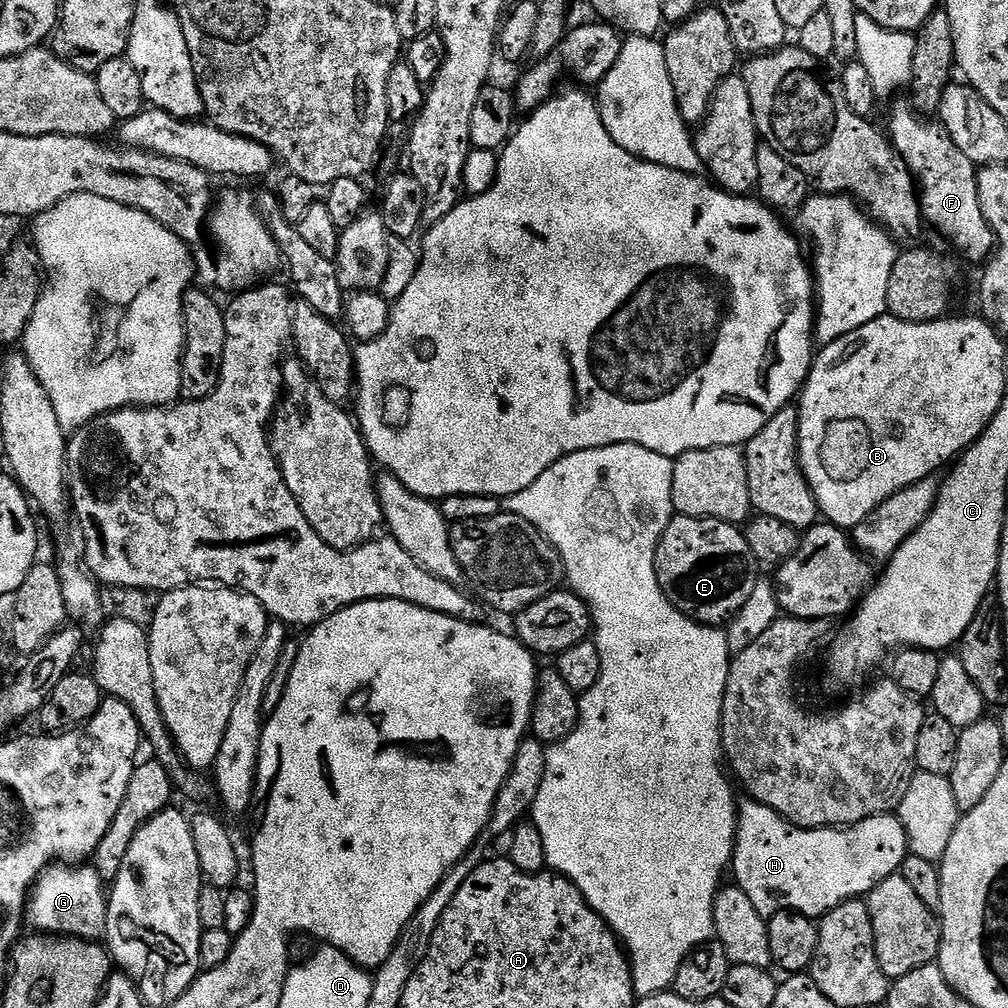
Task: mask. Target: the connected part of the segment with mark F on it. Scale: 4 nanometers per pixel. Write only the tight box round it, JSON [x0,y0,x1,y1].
[886,98,994,261]

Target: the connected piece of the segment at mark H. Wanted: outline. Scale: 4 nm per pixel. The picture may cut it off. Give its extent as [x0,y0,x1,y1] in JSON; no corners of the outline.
[730,798,909,918]

